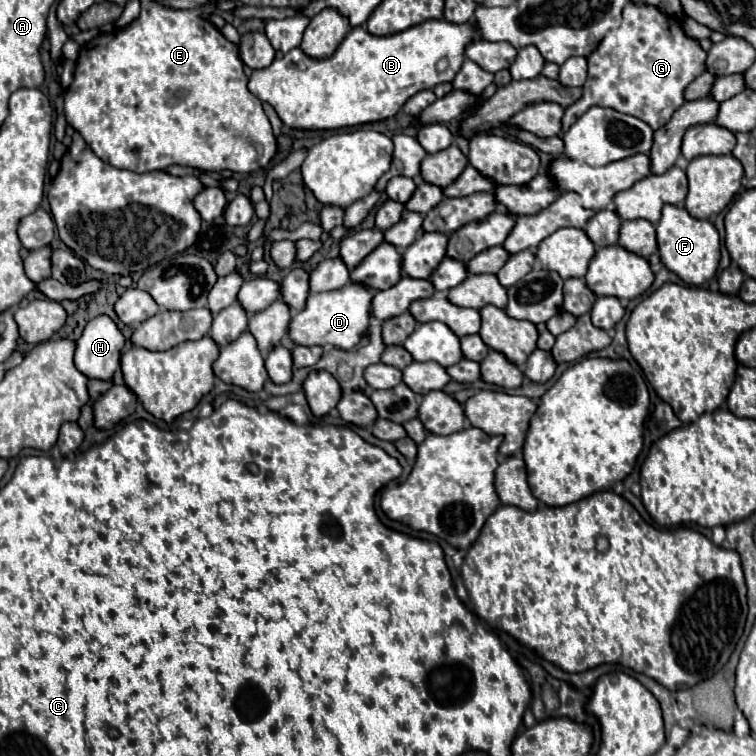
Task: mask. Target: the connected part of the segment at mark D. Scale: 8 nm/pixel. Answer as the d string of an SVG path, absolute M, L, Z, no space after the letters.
M347 283L337 291L325 291L317 295L309 295L307 307L293 315L289 325L289 337L297 345L333 345L339 349L353 349L361 337L365 335L371 321L371 299L373 291L363 283Z

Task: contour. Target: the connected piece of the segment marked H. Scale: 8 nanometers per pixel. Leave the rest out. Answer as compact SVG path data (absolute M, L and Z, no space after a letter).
M97 315L85 325L75 349L75 367L89 379L111 379L119 369L127 339L109 315Z

